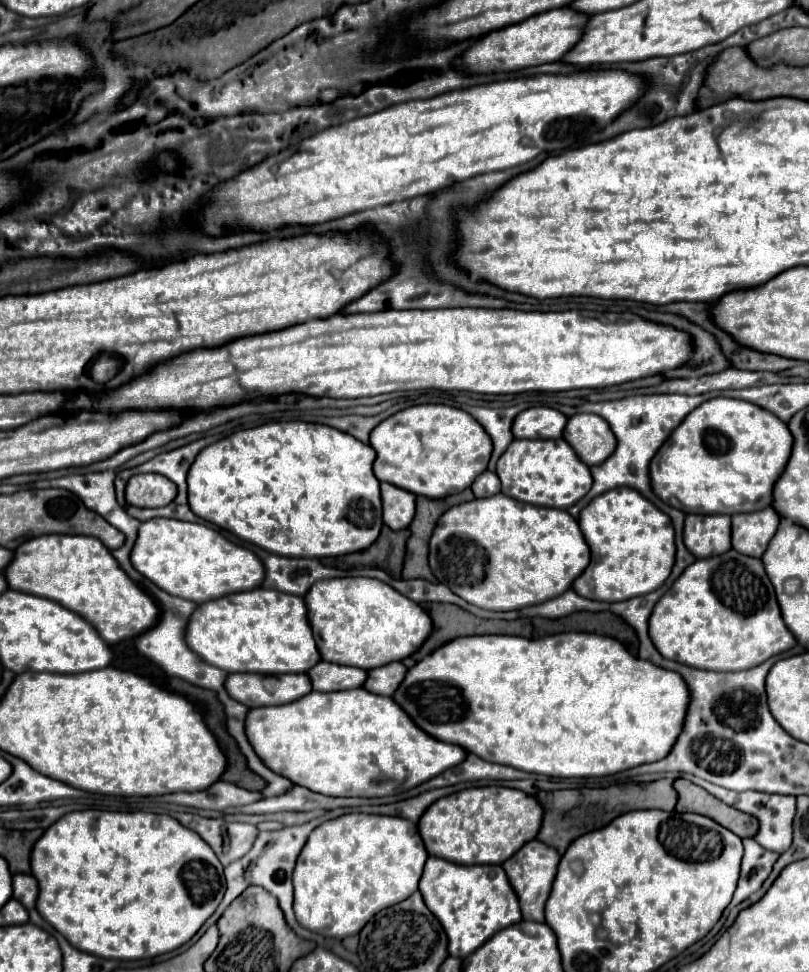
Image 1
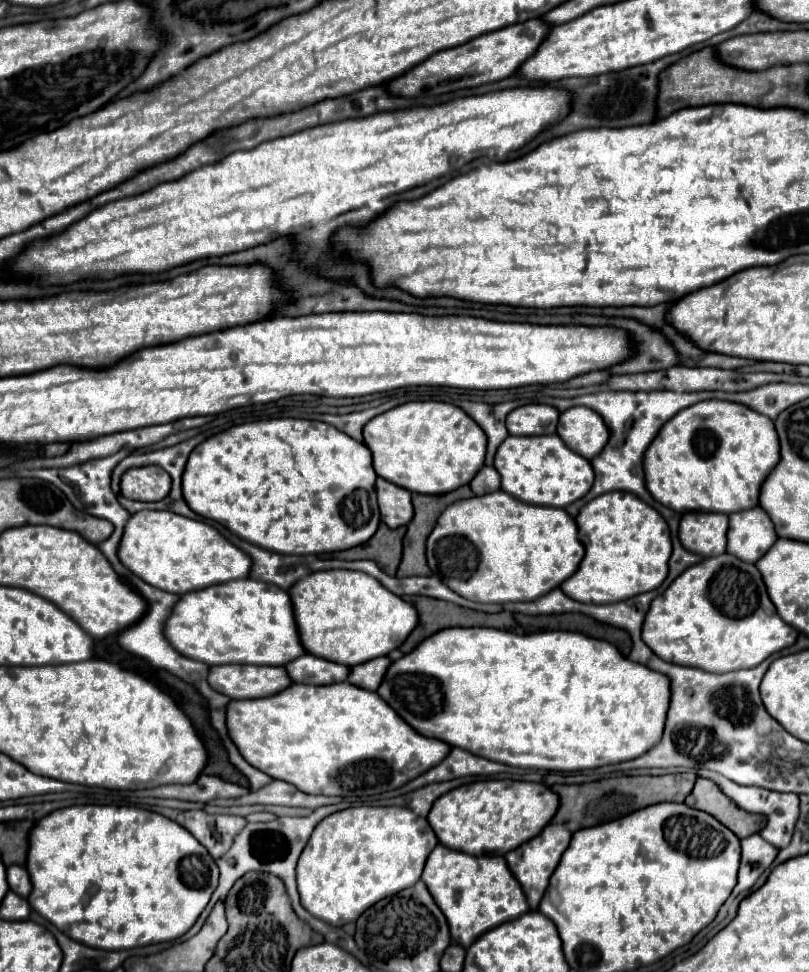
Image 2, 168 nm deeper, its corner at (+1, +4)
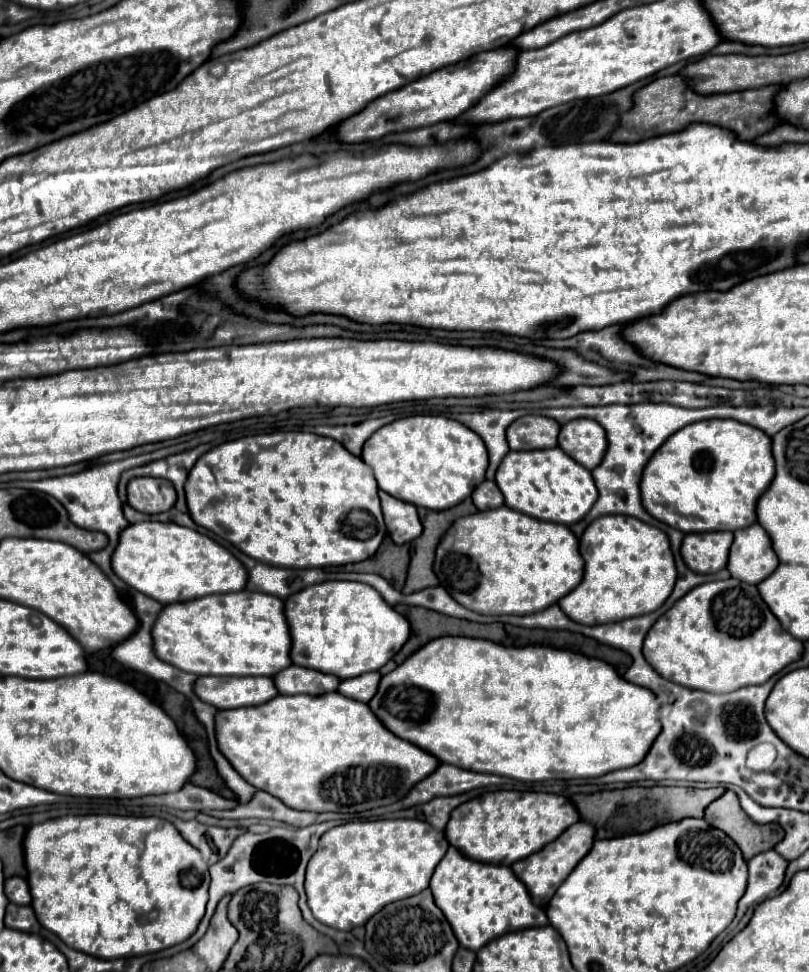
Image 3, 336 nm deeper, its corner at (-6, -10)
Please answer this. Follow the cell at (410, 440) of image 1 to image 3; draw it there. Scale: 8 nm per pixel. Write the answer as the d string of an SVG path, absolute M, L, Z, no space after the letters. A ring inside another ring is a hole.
M409 416L391 422L379 428L365 442L361 458L373 470L377 486L383 492L403 502L411 502L413 506L421 506L429 510L449 510L461 504L485 480L485 472L487 472L487 448L483 440L471 428L445 416Z

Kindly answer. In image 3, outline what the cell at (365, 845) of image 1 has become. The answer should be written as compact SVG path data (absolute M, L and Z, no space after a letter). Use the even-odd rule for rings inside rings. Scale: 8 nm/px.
M367 820L331 828L307 866L305 890L313 916L337 930L363 926L383 906L415 896L429 886L437 862L449 842L443 832L423 820Z

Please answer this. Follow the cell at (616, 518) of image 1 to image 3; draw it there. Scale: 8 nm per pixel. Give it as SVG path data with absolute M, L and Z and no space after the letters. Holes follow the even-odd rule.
M603 516L587 526L579 552L585 560L581 584L561 598L559 608L579 624L607 624L655 612L671 594L677 578L669 538L655 526L631 516Z

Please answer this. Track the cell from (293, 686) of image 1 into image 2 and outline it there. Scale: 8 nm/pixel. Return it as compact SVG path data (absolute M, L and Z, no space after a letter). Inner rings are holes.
M212 666L208 676L210 686L232 700L266 698L286 690L292 680L282 666Z

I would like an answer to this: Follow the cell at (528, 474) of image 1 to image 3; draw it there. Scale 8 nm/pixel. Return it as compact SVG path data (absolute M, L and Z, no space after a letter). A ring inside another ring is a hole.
M559 446L547 450L509 452L497 470L495 482L505 496L505 506L515 508L517 512L533 516L537 520L565 526L583 520L597 500L597 488L591 472L563 454Z

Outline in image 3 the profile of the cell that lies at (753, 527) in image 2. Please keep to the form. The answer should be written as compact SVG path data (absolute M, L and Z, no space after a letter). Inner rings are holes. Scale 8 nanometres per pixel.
M751 524L735 532L727 562L727 570L733 578L739 578L741 582L759 584L763 578L773 574L777 566L779 558L771 548L767 532L759 524Z

